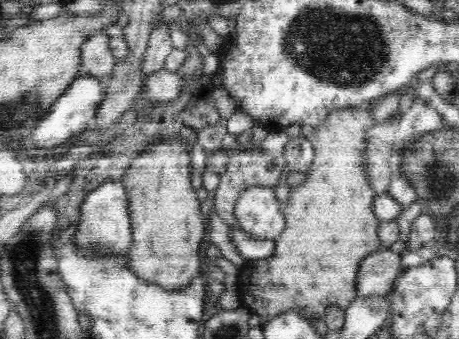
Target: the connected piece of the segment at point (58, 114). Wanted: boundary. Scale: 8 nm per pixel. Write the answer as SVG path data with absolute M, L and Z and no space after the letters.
M90 76L77 78L73 85L64 92L64 95L61 95L60 99L49 109L48 115L41 117L40 121L35 123L34 130L22 142L20 150L26 152L36 148L41 152L44 151L45 157L55 148L70 140L73 135L92 125L99 103L104 99L105 87L105 83L94 80Z

